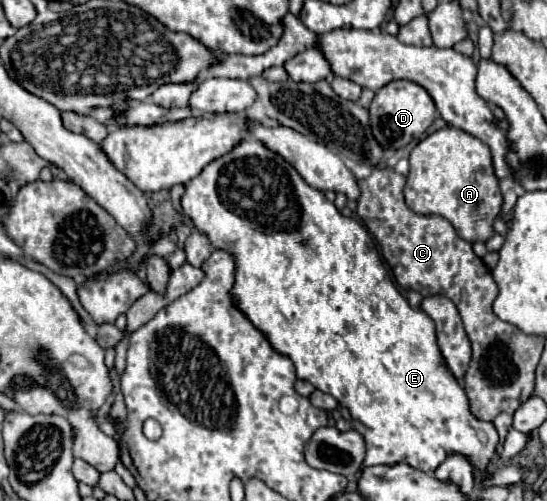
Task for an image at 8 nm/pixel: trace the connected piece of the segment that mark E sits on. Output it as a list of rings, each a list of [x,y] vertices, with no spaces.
[[[252,136],[240,140],[240,144],[236,144],[234,150],[230,150],[228,154],[210,162],[210,168],[204,168],[196,178],[192,178],[186,184],[186,190],[180,198],[180,206],[182,206],[184,214],[194,222],[196,230],[202,232],[216,250],[228,252],[228,256],[234,260],[236,272],[234,272],[234,286],[230,290],[234,306],[266,336],[266,340],[278,354],[288,356],[294,362],[298,380],[306,380],[314,388],[318,388],[326,394],[332,394],[338,400],[338,404],[342,404],[344,408],[350,410],[352,424],[356,422],[356,430],[366,438],[366,460],[363,462],[363,467],[376,466],[376,464],[384,464],[384,466],[408,464],[422,472],[430,472],[430,470],[436,470],[450,456],[450,452],[466,452],[466,457],[472,462],[474,468],[477,468],[474,469],[475,471],[486,471],[490,458],[496,454],[496,444],[498,444],[498,434],[496,434],[494,424],[476,420],[470,414],[470,406],[468,406],[464,388],[442,364],[432,318],[428,314],[424,314],[420,308],[412,308],[406,302],[406,298],[396,290],[396,286],[392,284],[392,280],[388,276],[388,270],[384,268],[384,264],[380,260],[380,254],[376,250],[372,236],[366,232],[366,228],[358,220],[342,216],[338,212],[338,208],[334,206],[334,202],[330,202],[324,196],[324,192],[308,186],[304,182],[304,178],[282,156],[268,150],[266,146],[262,146],[262,142],[258,142]]]

